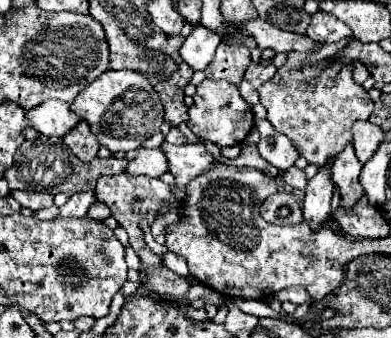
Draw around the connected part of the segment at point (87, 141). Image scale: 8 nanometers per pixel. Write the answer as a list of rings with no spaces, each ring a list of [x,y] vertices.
[[[78,122],[78,126],[74,126],[66,136],[64,136],[66,146],[74,152],[74,156],[82,162],[90,162],[96,154],[98,154],[98,140],[92,134],[88,122]]]

